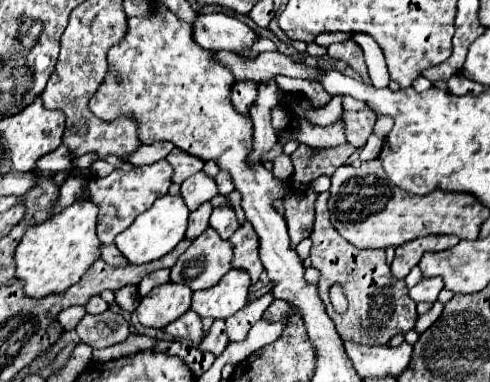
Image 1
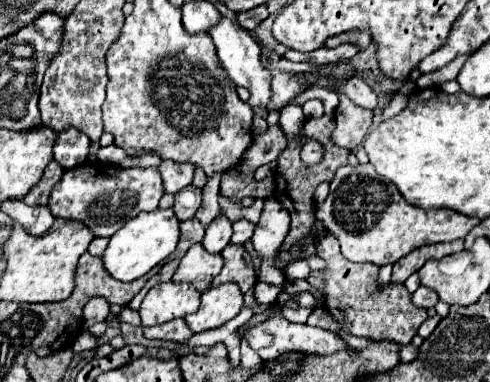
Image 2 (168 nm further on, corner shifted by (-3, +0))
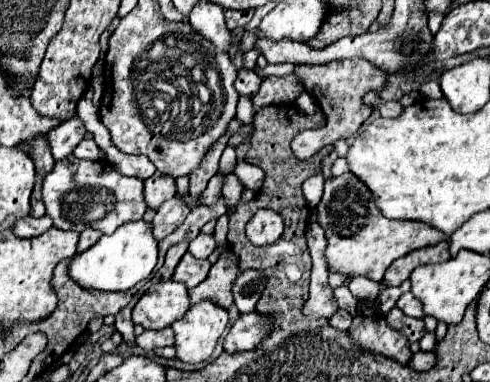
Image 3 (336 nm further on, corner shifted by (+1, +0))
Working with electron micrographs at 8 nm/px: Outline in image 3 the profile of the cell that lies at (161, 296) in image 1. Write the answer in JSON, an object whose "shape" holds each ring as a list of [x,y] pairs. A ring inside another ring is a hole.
{"shape":[[[156,282],[136,302],[132,310],[132,322],[146,330],[162,330],[180,320],[188,308],[188,288],[182,282]]]}

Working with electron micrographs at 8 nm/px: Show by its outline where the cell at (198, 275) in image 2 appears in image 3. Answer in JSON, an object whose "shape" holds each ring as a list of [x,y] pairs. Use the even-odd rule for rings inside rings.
{"shape":[[[186,252],[182,256],[182,260],[180,260],[180,264],[176,266],[172,280],[184,282],[186,288],[190,290],[190,288],[198,286],[208,276],[208,270],[210,270],[210,262],[208,260],[198,260],[198,258],[194,258],[192,254]]]}

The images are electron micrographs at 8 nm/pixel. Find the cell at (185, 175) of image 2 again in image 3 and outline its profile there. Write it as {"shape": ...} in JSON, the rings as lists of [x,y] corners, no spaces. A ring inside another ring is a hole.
{"shape":[[[156,172],[148,180],[144,180],[144,202],[148,208],[158,210],[162,202],[170,200],[176,196],[176,186],[172,176],[164,176]]]}

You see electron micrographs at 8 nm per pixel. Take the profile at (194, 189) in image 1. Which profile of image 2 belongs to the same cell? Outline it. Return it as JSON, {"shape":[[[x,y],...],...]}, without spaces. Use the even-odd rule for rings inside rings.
{"shape":[[[194,184],[186,186],[184,190],[180,190],[180,192],[176,194],[176,200],[174,200],[176,218],[180,218],[180,222],[190,220],[190,218],[196,214],[200,202],[202,202],[202,188],[198,188],[198,186],[194,186]]]}

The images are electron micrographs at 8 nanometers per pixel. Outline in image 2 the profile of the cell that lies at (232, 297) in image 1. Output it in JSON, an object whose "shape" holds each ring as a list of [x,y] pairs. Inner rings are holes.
{"shape":[[[226,282],[202,292],[200,308],[194,314],[188,314],[186,322],[194,332],[202,332],[228,322],[242,310],[242,306],[244,294],[240,292],[240,286],[236,282]]]}

